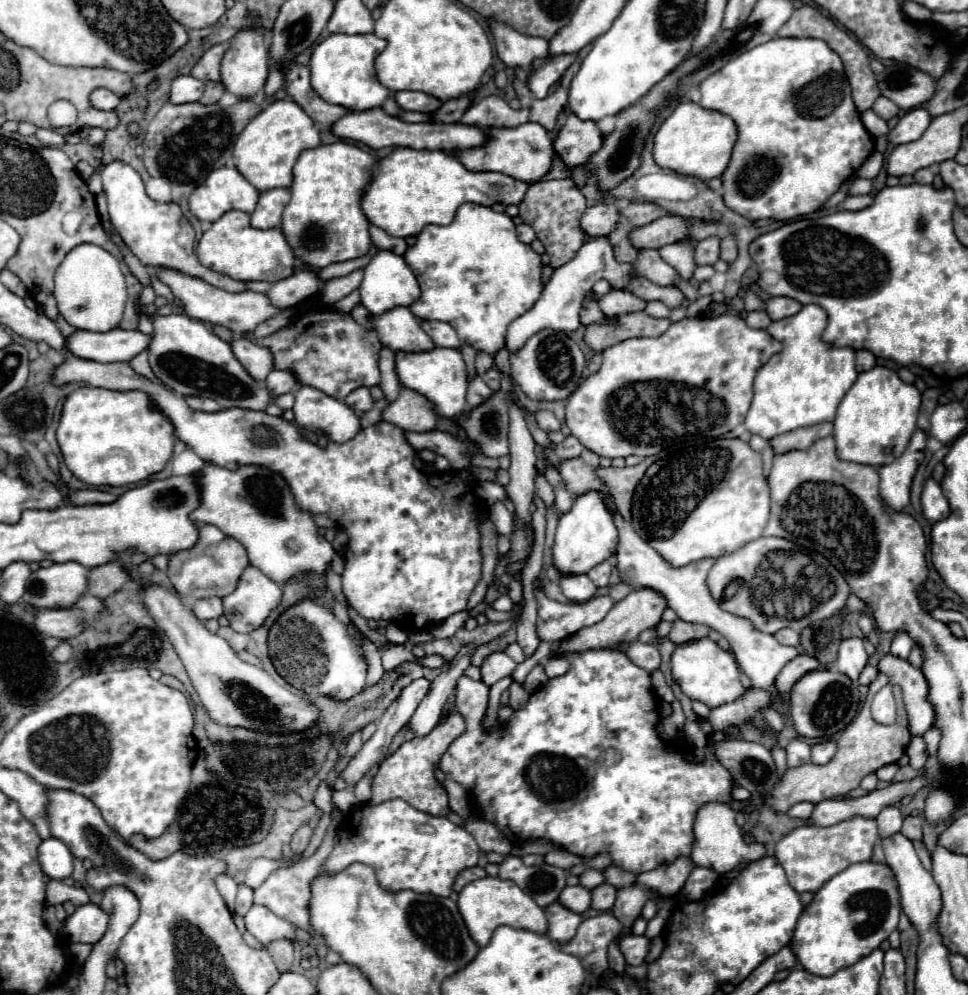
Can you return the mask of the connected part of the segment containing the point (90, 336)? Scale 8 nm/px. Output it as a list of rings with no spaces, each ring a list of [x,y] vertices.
[[[115,327],[107,333],[77,331],[71,337],[67,337],[67,343],[69,351],[75,357],[99,363],[113,363],[113,361],[131,361],[133,357],[137,357],[141,351],[149,347],[151,335]]]

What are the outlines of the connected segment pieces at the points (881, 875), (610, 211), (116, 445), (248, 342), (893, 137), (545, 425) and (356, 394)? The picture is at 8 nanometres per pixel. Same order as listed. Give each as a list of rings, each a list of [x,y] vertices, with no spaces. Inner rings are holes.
[[[875,861],[855,863],[815,893],[811,905],[797,921],[791,947],[803,969],[815,975],[833,975],[833,971],[857,963],[889,939],[897,929],[899,915],[901,895],[891,867]]]
[[[599,203],[589,207],[581,219],[579,219],[579,227],[589,235],[609,235],[615,229],[617,223],[617,207],[613,203]]]
[[[79,387],[63,405],[57,441],[67,467],[87,485],[127,485],[159,473],[173,455],[175,427],[143,391]]]
[[[237,337],[231,341],[233,353],[237,355],[237,359],[241,361],[241,365],[255,377],[265,381],[267,375],[273,371],[275,367],[275,359],[269,347],[257,345],[253,339],[245,339],[245,337]]]
[[[925,107],[911,109],[911,111],[907,111],[905,115],[901,115],[897,127],[891,129],[887,137],[889,137],[889,141],[895,143],[895,145],[911,143],[911,141],[919,139],[919,137],[925,133],[925,129],[929,127],[931,119],[933,119],[933,117],[929,115],[929,111],[927,111]]]
[[[539,411],[535,415],[537,419],[537,425],[547,431],[547,433],[553,433],[553,431],[561,431],[561,421],[551,413],[551,411]]]
[[[359,387],[355,389],[353,393],[349,393],[345,397],[345,403],[349,403],[349,407],[353,407],[355,411],[363,413],[363,411],[369,411],[373,407],[373,399],[371,399],[371,393],[369,393],[369,387]]]

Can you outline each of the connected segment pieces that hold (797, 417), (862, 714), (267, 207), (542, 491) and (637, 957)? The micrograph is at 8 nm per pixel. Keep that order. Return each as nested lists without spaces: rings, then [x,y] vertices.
[[[813,303],[803,305],[799,313],[773,321],[767,327],[769,335],[783,345],[783,351],[773,355],[755,377],[753,403],[743,423],[751,433],[773,439],[785,431],[835,419],[841,399],[857,381],[857,369],[851,347],[833,347],[821,341],[825,327],[827,313]]]
[[[879,673],[877,679],[869,685],[869,695],[865,705],[861,707],[861,711],[857,713],[857,717],[853,719],[853,723],[849,727],[845,727],[845,731],[839,735],[837,743],[837,755],[825,763],[825,765],[799,765],[795,769],[787,769],[785,775],[781,777],[781,781],[777,783],[777,787],[773,787],[765,797],[761,797],[761,801],[765,801],[767,797],[771,799],[771,809],[775,813],[787,813],[795,803],[799,801],[811,801],[811,803],[819,803],[823,799],[835,799],[841,797],[845,793],[849,793],[851,789],[859,787],[861,779],[869,773],[875,773],[877,769],[881,769],[883,765],[889,763],[897,763],[901,759],[901,755],[905,753],[909,741],[911,741],[911,733],[909,733],[909,723],[907,723],[907,711],[903,705],[903,697],[899,687],[893,687],[893,697],[897,701],[897,719],[893,725],[879,725],[871,713],[869,713],[869,703],[873,699],[873,695],[885,687],[889,683],[885,673]]]
[[[269,189],[263,191],[259,203],[251,215],[251,225],[257,229],[269,229],[281,225],[281,213],[291,199],[289,189]]]
[[[537,475],[537,493],[541,495],[541,499],[545,501],[545,505],[549,509],[555,509],[555,495],[553,495],[553,487],[547,483],[547,479],[543,475]]]
[[[629,935],[629,939],[621,941],[621,951],[629,965],[641,965],[649,953],[649,947],[651,947],[651,941],[645,935],[641,937]]]

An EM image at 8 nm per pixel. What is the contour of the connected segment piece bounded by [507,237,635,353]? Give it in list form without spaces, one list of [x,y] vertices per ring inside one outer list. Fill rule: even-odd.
[[[609,237],[589,239],[569,263],[555,269],[551,281],[545,285],[541,299],[525,315],[521,315],[519,319],[515,319],[509,325],[509,329],[507,329],[507,349],[509,349],[509,353],[519,351],[527,343],[527,339],[531,339],[535,333],[539,333],[543,329],[555,329],[555,331],[563,331],[563,333],[577,331],[581,327],[579,313],[583,309],[583,299],[585,299],[585,293],[593,287],[593,283],[599,281],[599,279],[607,279],[613,287],[623,289],[623,287],[629,285],[633,275],[635,275],[635,271],[633,271],[631,265],[621,265],[621,263],[615,261]]]

